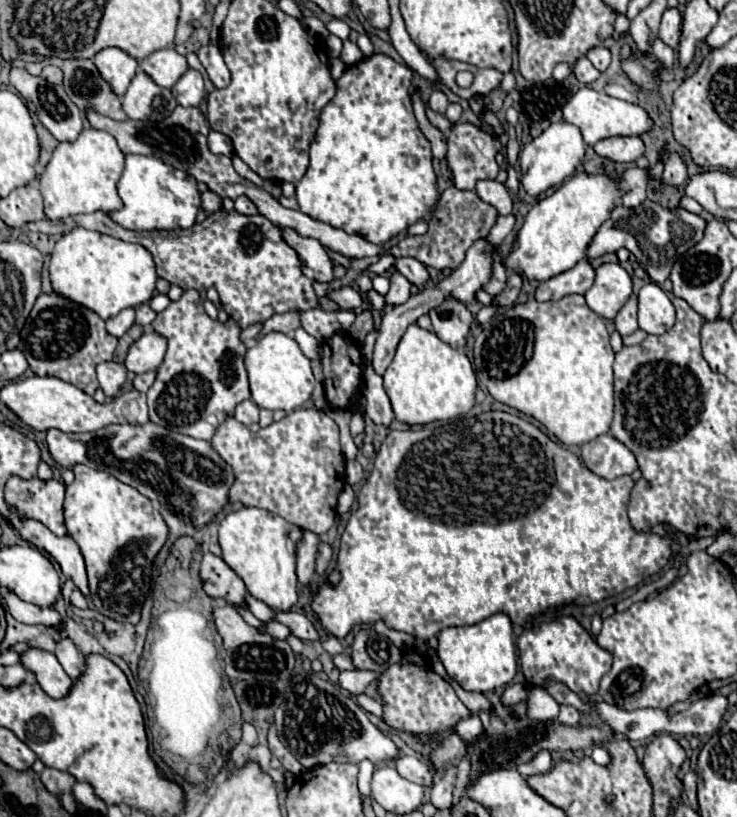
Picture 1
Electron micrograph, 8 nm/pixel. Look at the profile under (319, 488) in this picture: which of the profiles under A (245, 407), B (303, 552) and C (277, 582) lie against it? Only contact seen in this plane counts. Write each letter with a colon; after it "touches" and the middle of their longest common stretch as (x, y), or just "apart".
A: touches (240, 421)
B: touches (311, 531)
C: touches (273, 513)

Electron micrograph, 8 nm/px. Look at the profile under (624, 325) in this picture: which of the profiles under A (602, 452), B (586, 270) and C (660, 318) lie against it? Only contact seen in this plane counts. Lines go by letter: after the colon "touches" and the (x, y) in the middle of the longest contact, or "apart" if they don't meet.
A: apart
B: apart
C: touches (636, 311)

